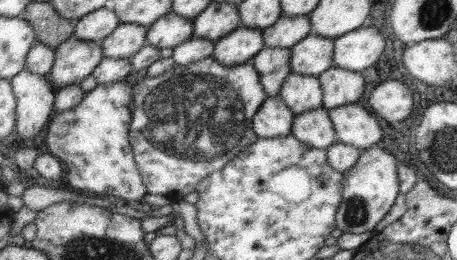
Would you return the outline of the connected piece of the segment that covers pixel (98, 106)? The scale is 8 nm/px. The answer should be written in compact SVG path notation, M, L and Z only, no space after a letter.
M115 81L115 83L103 83L97 85L93 91L85 93L83 100L77 107L69 108L63 112L57 112L50 119L45 135L45 145L49 153L59 157L64 164L64 183L69 189L82 191L92 195L115 195L126 201L142 202L147 193L143 183L141 172L134 158L134 149L129 139L132 113L129 105L133 100L133 89L127 83Z

